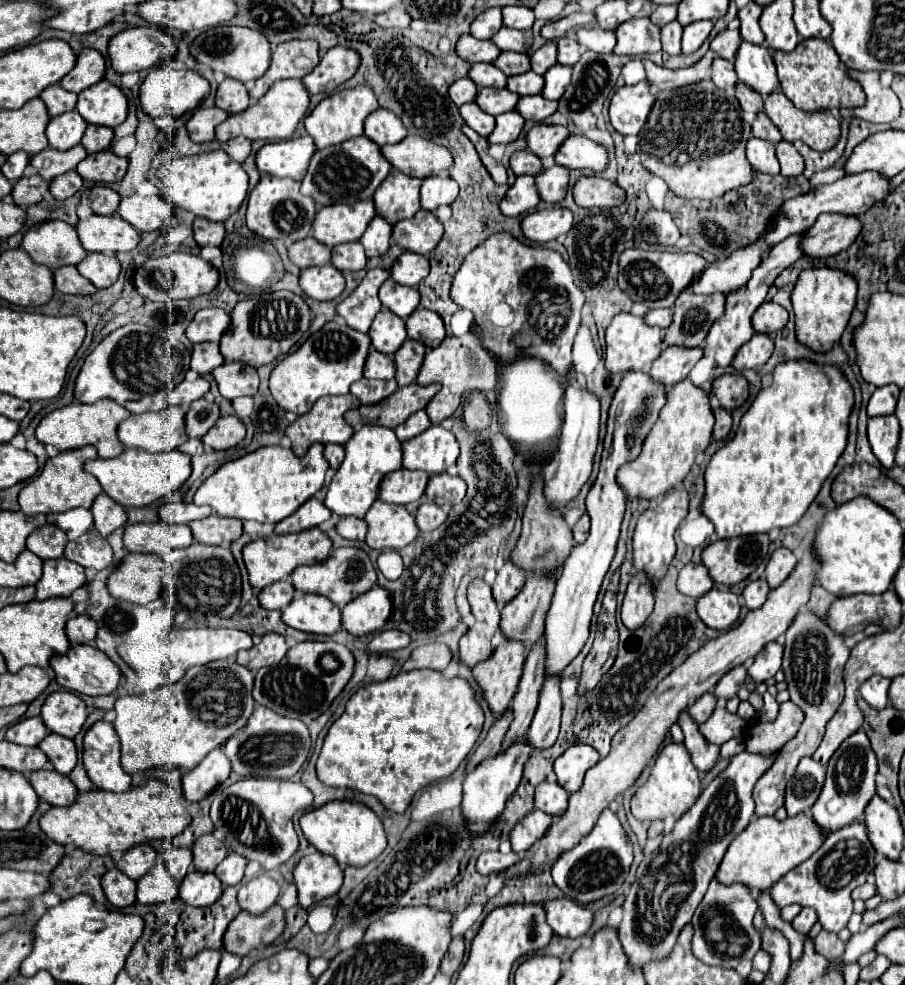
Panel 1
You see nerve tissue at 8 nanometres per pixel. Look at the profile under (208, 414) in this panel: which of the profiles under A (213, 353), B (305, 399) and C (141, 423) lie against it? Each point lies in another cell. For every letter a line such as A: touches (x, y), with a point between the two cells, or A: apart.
A: apart
B: apart
C: touches (185, 425)

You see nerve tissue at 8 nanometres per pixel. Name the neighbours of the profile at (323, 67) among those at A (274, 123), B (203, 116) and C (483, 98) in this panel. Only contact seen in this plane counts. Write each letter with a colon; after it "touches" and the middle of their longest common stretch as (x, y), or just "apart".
A: touches (304, 86)
B: apart
C: apart

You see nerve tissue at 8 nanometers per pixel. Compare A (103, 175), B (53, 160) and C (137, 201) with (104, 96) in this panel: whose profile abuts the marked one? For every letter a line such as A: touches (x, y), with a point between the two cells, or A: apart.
A: apart
B: apart
C: apart

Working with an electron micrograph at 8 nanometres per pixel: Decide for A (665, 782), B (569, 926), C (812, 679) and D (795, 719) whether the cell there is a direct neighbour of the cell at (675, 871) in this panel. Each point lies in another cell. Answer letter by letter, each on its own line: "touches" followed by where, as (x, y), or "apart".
A: touches (690, 806)
B: apart
C: touches (755, 785)
D: touches (759, 753)

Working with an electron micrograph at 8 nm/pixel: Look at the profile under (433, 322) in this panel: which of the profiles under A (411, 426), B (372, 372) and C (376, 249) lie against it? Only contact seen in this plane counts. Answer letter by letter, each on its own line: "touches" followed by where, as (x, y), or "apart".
A: apart
B: apart
C: apart

